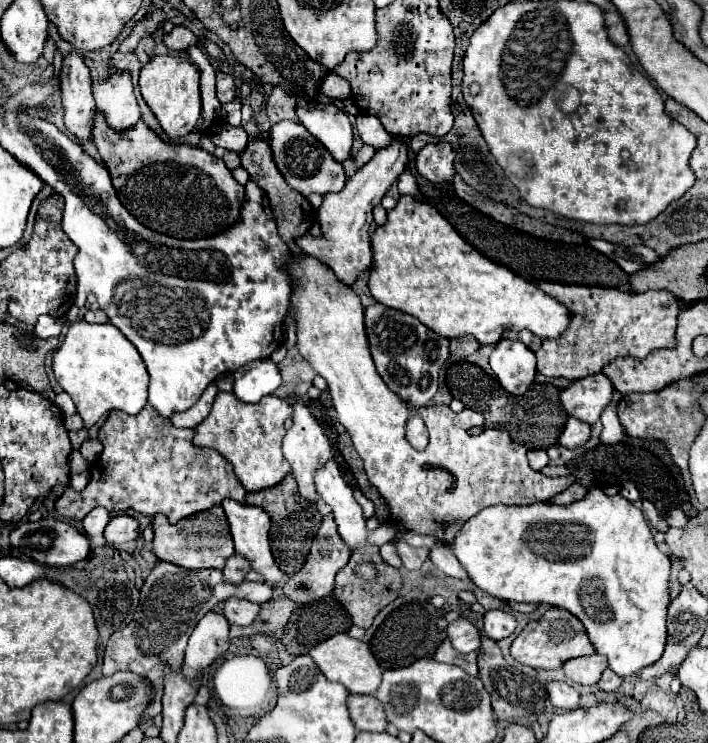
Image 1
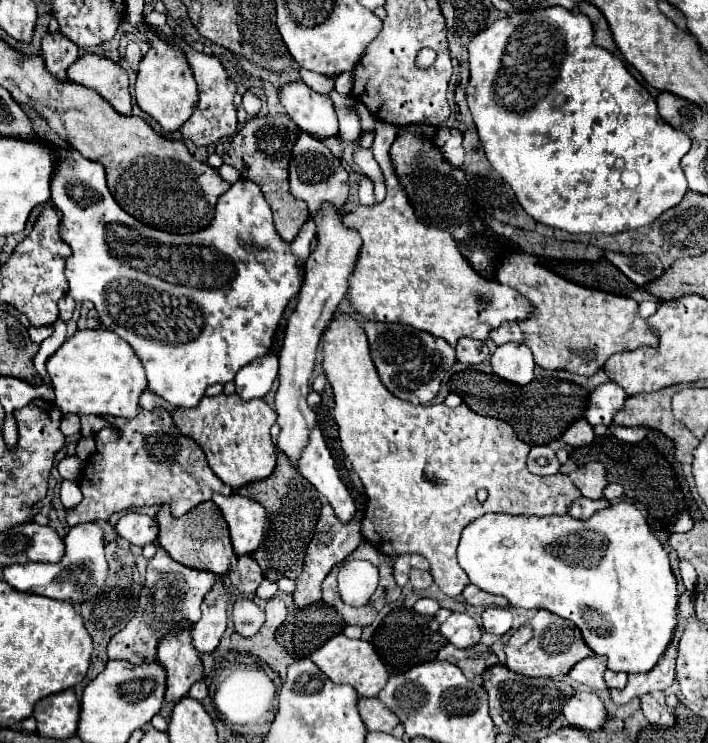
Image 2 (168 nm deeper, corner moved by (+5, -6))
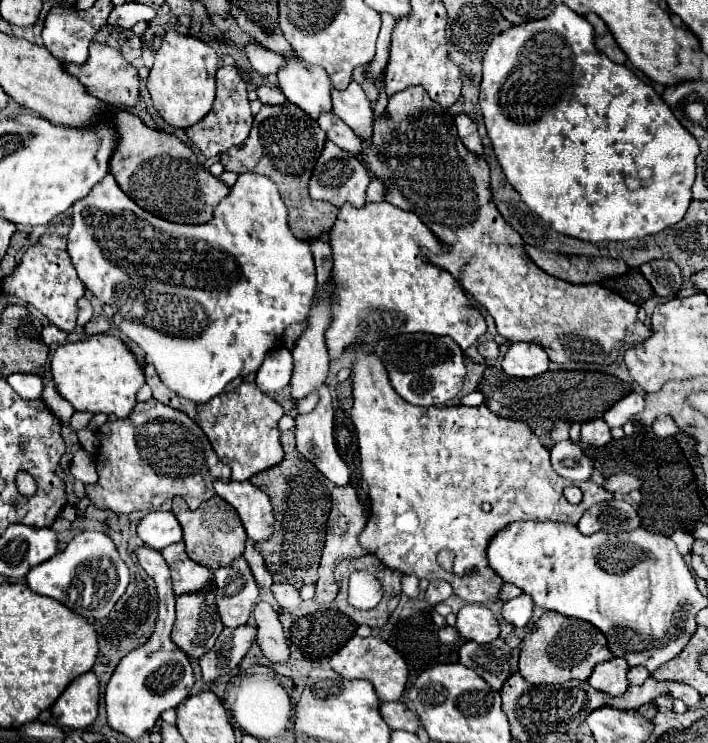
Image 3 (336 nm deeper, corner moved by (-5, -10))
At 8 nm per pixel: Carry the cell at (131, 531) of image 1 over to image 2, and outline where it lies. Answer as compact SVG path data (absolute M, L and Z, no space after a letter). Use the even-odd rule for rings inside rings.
M128 512L124 514L118 524L116 530L122 538L126 538L130 544L136 546L144 546L146 542L154 542L158 540L158 522L156 518L142 514L142 512Z

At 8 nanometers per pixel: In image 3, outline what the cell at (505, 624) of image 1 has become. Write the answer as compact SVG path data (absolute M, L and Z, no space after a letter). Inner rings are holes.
M520 594L518 598L512 598L504 604L502 608L502 618L512 624L514 628L522 628L528 624L530 616L532 616L532 608L534 608L534 602L528 594Z

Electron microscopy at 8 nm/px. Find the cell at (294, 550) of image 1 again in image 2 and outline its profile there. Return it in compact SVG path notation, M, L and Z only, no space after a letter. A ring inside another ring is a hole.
M276 450L276 454L278 454L278 464L268 478L256 480L256 482L250 482L238 488L240 494L248 494L250 498L258 500L266 508L268 522L266 522L264 540L258 552L252 554L252 558L262 568L264 576L274 582L280 578L296 580L300 576L304 554L314 536L314 526L316 526L320 508L322 508L316 488L294 466L290 466L290 460L286 454L282 454L280 450Z

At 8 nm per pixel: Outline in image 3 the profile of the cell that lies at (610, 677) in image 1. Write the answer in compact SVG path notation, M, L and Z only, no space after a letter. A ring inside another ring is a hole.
M642 666L628 670L628 684L630 684L630 686L634 686L634 684L644 684L646 678L648 678L648 670L644 670Z

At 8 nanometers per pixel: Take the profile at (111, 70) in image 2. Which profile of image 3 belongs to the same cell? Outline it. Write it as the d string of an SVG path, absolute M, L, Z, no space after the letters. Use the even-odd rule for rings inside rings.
M98 42L90 44L90 56L86 60L86 64L82 66L64 66L64 70L72 76L76 76L90 94L94 94L96 98L100 98L102 102L108 102L110 106L118 106L118 108L134 108L138 104L138 70L128 64L122 54L110 46L102 46Z

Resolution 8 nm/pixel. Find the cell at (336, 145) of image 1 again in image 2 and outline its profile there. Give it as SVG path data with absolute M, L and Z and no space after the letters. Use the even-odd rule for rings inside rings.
M302 80L282 86L278 98L288 116L300 126L300 130L320 140L328 138L330 134L338 134L338 118L332 100L324 94L314 92Z

